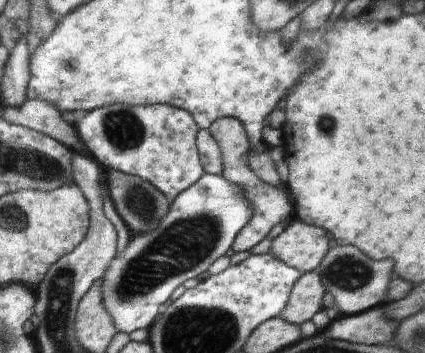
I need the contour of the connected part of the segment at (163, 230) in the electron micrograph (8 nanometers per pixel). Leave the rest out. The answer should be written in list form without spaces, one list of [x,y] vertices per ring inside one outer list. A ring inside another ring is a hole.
[[[207,173],[175,197],[157,229],[131,235],[123,256],[115,257],[101,278],[103,300],[118,331],[129,334],[149,326],[159,306],[171,298],[173,288],[207,272],[207,268],[231,248],[251,213],[252,208],[238,186],[222,174]]]

